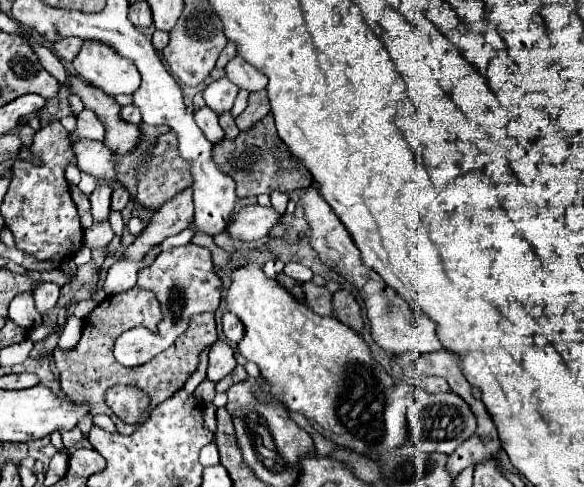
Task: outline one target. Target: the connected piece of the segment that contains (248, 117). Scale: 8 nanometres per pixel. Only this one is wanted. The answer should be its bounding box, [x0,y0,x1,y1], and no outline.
[236,90,270,132]

